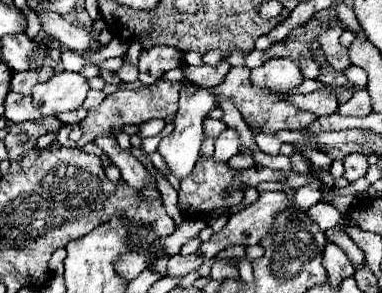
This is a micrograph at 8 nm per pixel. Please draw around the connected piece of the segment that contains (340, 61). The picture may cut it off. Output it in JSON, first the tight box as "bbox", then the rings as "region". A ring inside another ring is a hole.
{"bbox":[319,29,351,73],"region":[[[327,29],[321,37],[319,37],[319,43],[321,43],[321,49],[327,57],[327,63],[337,71],[337,73],[343,73],[351,61],[349,61],[349,49],[345,49],[341,43],[339,43],[339,37],[341,37],[343,29]]]}

